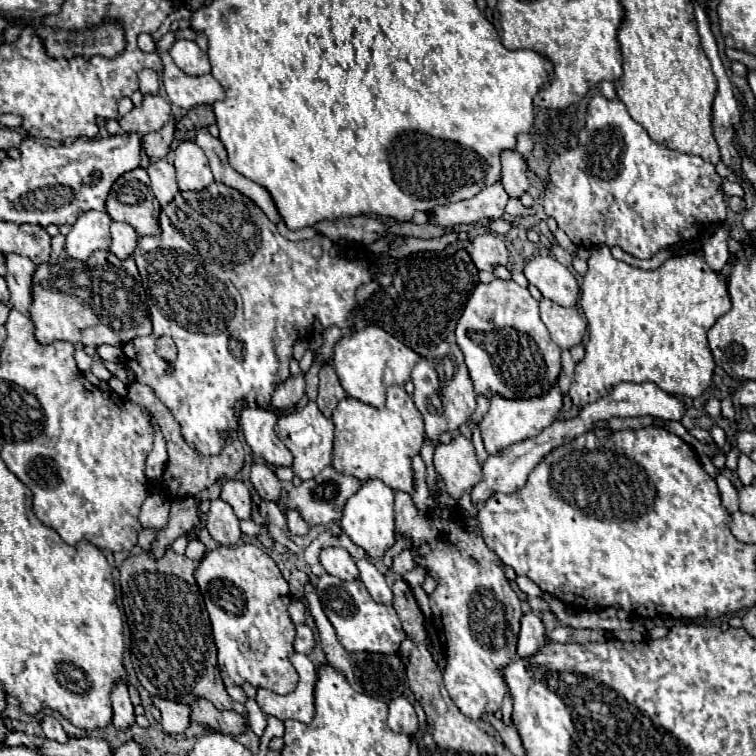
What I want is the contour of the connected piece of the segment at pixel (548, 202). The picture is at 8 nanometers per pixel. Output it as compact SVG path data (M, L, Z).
M601 92L595 94L591 100L589 100L589 106L587 106L587 118L585 118L585 128L579 132L579 146L557 156L551 166L549 166L549 186L545 188L545 214L555 218L557 220L557 226L571 238L573 244L581 246L581 248L589 248L589 246L597 246L597 244L607 244L607 246L621 246L625 252L637 256L637 258L651 258L653 254L657 254L661 248L667 248L667 246L673 246L677 242L683 242L683 240L693 240L703 226L709 226L713 222L723 222L727 218L727 198L723 194L723 178L715 172L715 164L703 160L701 156L695 156L695 154L681 154L677 150L669 150L667 146L663 144L657 144L655 140L649 138L649 134L645 132L645 128L641 124L637 124L625 104L621 100L609 100L605 98Z

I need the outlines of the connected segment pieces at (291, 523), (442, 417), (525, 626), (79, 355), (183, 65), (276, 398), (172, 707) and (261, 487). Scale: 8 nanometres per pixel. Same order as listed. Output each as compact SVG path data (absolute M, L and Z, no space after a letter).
M287 512L287 528L295 536L305 536L309 532L309 526L301 520L301 516L297 512Z
M443 340L443 344L431 348L431 352L413 368L411 380L415 384L413 402L425 420L425 432L433 444L437 444L437 436L441 432L457 430L467 422L477 408L477 394L473 390L471 376L467 372L463 352L455 342Z
M527 612L521 618L521 632L519 632L519 642L517 642L517 654L521 658L533 656L545 644L547 644L547 634L545 634L545 626L543 626L541 618L535 616L533 612Z
M83 346L75 348L75 360L77 360L77 366L79 366L81 372L87 372L91 368L91 362L93 362L93 358L89 354L85 354Z
M177 40L169 50L173 62L191 76L201 76L209 72L209 58L193 40Z
M299 372L297 376L289 376L289 380L285 380L283 384L277 386L277 390L273 392L273 400L271 404L277 410L287 410L297 406L297 402L303 398L305 394L305 374Z
M153 698L153 706L161 710L161 726L167 734L181 734L189 726L189 706L165 698Z
M267 464L251 466L251 482L263 500L277 500L281 496L281 482Z

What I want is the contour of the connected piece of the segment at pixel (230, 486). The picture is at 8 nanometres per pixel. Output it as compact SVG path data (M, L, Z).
M225 480L221 488L221 498L231 504L237 518L251 518L251 494L245 482L241 480Z

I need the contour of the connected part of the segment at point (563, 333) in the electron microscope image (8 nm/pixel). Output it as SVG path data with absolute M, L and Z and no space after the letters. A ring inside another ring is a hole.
M551 300L539 302L541 320L547 326L551 340L561 348L573 348L583 340L587 330L585 318L579 314L577 308L563 308Z

